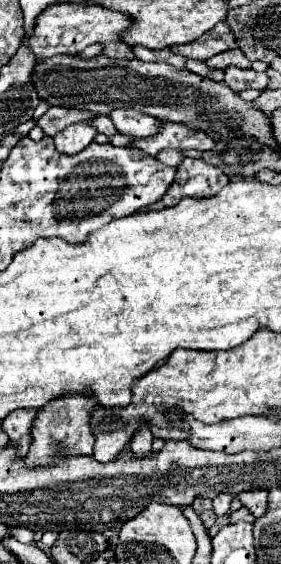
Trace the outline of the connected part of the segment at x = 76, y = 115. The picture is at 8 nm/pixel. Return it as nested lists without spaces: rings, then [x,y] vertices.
[[[51,106],[35,124],[43,130],[45,136],[55,136],[59,130],[73,122],[85,122],[87,118],[93,118],[93,114],[87,110],[73,110],[73,108],[55,108]]]

